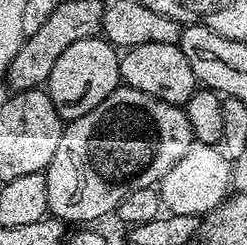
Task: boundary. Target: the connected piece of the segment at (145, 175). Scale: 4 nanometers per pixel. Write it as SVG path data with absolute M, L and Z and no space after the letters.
M118 85L105 100L95 105L95 109L91 109L91 113L83 113L83 117L64 124L59 149L55 149L55 157L51 157L43 172L47 181L49 215L66 225L93 225L104 215L112 216L123 197L135 193L135 189L157 187L167 169L171 169L183 153L190 151L194 142L191 121L187 121L181 107L147 97L147 93L139 93L139 89Z

